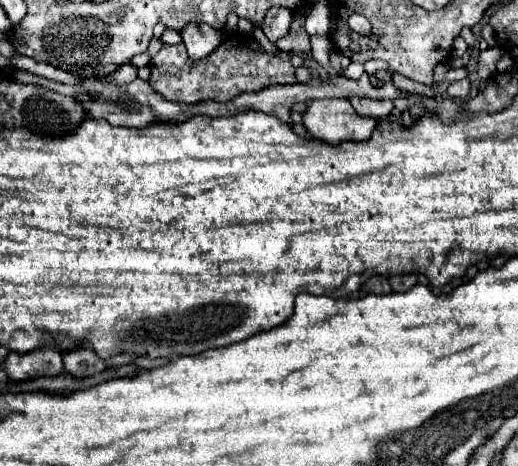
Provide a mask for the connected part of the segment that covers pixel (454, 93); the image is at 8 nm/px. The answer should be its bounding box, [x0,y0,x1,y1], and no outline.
[447,79,471,101]

